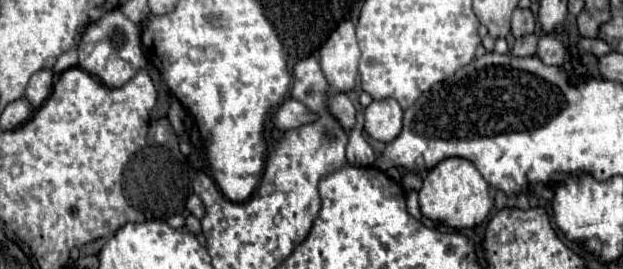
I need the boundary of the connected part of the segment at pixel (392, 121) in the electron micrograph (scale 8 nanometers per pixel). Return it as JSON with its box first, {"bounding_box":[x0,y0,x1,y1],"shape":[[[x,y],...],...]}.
{"bounding_box":[364,99,404,143],"shape":[[[396,99],[372,101],[364,111],[364,129],[370,137],[390,143],[402,131],[402,117],[404,111],[396,103]]]}

